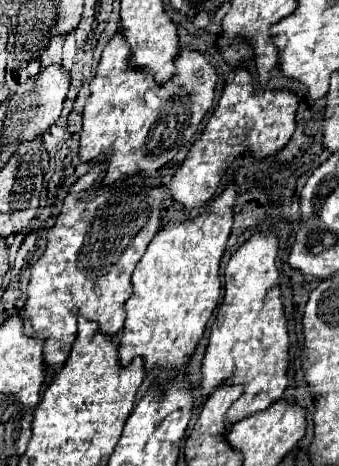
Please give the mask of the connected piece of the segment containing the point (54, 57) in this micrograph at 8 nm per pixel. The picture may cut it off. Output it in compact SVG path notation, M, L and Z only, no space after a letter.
M55 34L55 36L51 38L49 46L47 46L47 48L45 48L45 50L43 50L43 52L40 54L42 55L40 58L42 70L49 68L49 66L53 66L53 64L61 66L62 47L64 45L64 42L65 38L63 38L63 36L59 36L59 34Z

